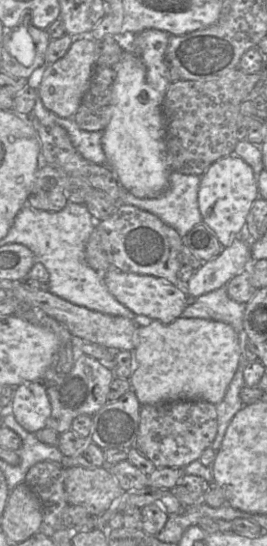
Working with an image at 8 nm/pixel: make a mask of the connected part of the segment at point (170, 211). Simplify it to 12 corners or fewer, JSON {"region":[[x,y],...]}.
{"region":[[169,172],[156,198],[120,185],[120,202],[156,215],[181,237],[202,222],[201,176]]}

